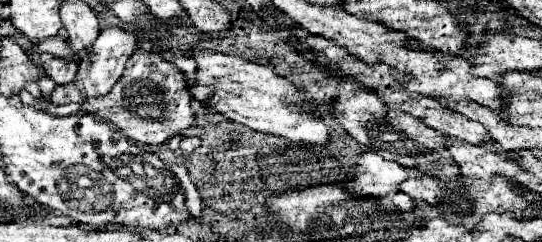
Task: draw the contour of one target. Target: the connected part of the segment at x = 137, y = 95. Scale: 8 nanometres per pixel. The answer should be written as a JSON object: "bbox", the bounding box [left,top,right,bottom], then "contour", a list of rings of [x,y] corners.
{"bbox":[87,49,195,145],"contour":[[[137,49],[129,57],[123,77],[115,83],[111,93],[99,101],[99,107],[99,111],[91,111],[89,107],[87,111],[99,115],[109,125],[115,125],[115,129],[119,129],[129,141],[145,145],[159,145],[173,135],[183,135],[183,131],[195,121],[185,73],[173,63],[159,59],[157,53],[145,49]]]}

